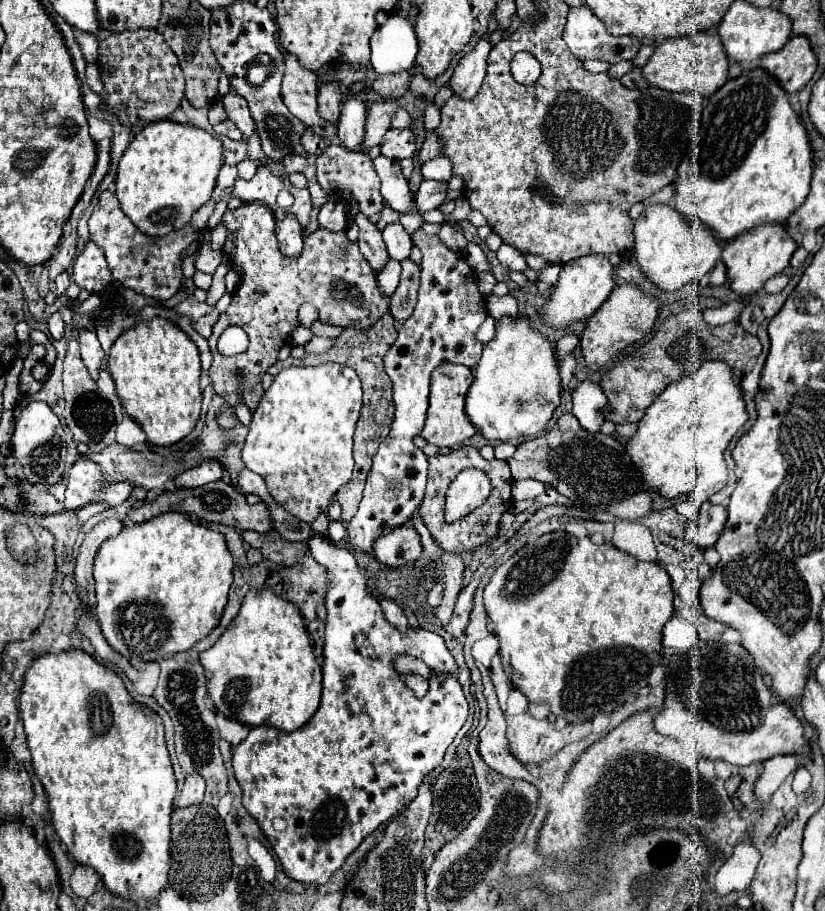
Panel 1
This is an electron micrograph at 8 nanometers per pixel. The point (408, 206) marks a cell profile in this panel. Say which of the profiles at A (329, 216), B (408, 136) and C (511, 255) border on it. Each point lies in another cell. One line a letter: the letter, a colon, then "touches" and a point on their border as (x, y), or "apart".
A: apart
B: touches (390, 158)
C: apart

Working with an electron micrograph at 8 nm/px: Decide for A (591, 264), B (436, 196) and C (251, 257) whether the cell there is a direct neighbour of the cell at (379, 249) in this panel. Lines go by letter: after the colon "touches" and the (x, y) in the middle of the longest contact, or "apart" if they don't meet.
A: apart
B: apart
C: touches (365, 258)

